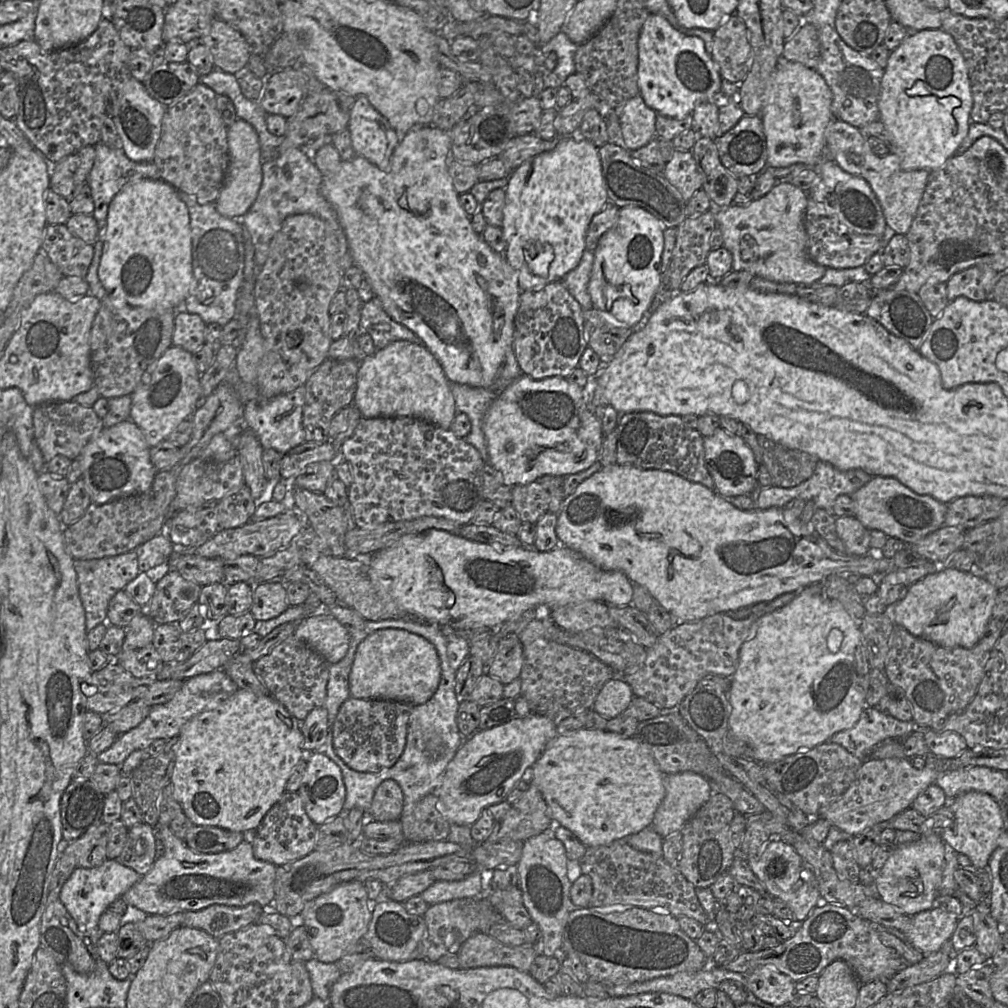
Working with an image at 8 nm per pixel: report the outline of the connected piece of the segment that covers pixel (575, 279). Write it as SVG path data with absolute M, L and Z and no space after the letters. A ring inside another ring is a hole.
M585 249L578 266L560 280L583 310L593 308L593 302L588 292L593 263L594 251Z

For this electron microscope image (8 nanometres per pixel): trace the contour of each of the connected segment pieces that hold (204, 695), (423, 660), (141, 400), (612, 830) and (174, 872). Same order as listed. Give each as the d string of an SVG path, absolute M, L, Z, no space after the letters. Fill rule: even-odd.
M222 670L200 674L184 681L182 688L166 703L153 705L149 715L135 728L118 736L110 748L98 755L99 762L121 767L135 750L147 750L157 739L169 740L180 735L182 727L196 715L212 710L239 690L237 684Z
M381 629L367 636L357 647L349 675L351 697L390 700L410 705L426 703L441 679L437 650L425 638L401 629Z
M173 345L144 372L131 394L130 419L142 430L150 447L165 440L183 420L191 418L202 402L200 376L193 354Z
M581 728L569 734L557 734L550 740L521 780L536 784L552 820L570 830L585 846L595 847L636 834L652 825L655 812L666 794L664 777L651 750L634 737L624 737L608 730Z
M157 824L155 827L165 846L165 853L154 862L151 870L121 897L129 905L131 914L165 915L172 912L199 911L216 904L235 907L258 904L264 909L273 908L276 866L257 859L251 841L244 840L230 851L200 853L192 850L185 841L176 837L169 826Z

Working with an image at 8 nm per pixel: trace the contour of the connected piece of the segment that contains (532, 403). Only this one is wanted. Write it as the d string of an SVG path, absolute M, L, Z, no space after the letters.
M522 375L491 403L483 421L489 463L502 474L508 487L524 486L544 475L567 477L582 472L599 461L604 434L602 424L588 406L584 388L562 377L535 380Z

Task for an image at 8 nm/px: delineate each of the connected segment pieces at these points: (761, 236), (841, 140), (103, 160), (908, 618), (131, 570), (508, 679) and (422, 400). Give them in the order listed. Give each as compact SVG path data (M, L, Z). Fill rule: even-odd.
M777 182L760 199L746 206L712 206L717 227L722 232L723 247L732 254L732 269L748 271L774 282L812 285L827 268L813 262L807 253L805 214L808 194L788 182Z
M835 118L826 127L825 142L842 170L867 181L882 208L888 231L905 235L916 215L930 171L902 170L900 157L894 151L885 156L875 155L861 129Z
M101 141L94 145L96 157L87 177L94 202L93 217L101 232L106 231L109 204L115 195L129 182L141 179L160 179L160 172L153 162L134 162L130 160L122 148L112 149Z
M945 564L939 565L936 572L907 587L904 597L891 607L891 618L895 625L902 626L913 636L939 646L972 648L984 635L992 618L999 590L979 576L975 567L963 572Z
M136 550L89 560L75 560L75 571L79 596L85 610L87 633L97 625L104 623L107 618L108 605L112 597L132 581L140 573Z
M508 634L500 640L486 673L506 685L520 678L522 667L523 645L517 634Z
M405 340L394 341L374 354L362 357L353 404L364 418L418 418L442 429L450 429L457 414L450 383L442 366L426 346Z

